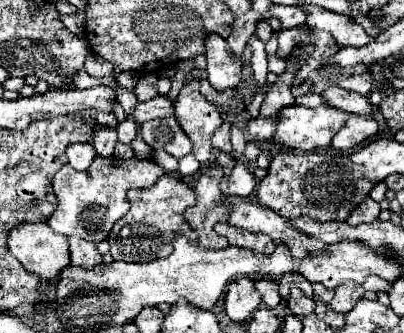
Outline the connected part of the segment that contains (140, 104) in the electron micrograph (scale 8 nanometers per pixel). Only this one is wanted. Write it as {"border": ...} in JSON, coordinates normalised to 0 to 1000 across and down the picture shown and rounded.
{"border":[[[403,285],[374,297],[374,303],[339,303],[334,327],[319,339],[324,357],[339,369],[354,369],[364,357],[394,357],[394,351],[418,351],[428,345],[428,309],[418,309]]]}

